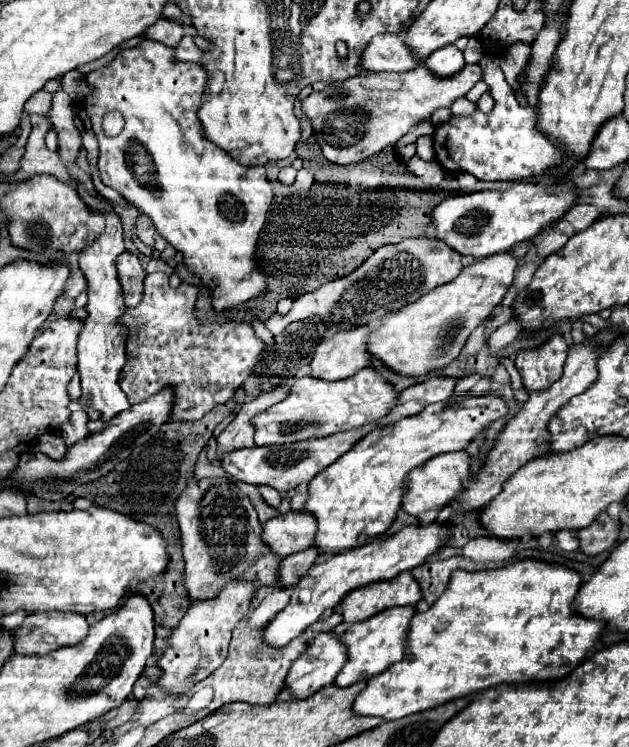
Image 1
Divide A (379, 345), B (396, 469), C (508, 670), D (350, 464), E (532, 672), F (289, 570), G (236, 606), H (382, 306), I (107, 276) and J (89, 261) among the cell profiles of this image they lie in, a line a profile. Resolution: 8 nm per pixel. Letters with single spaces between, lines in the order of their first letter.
A
B D
C E
F
G
H
I J

